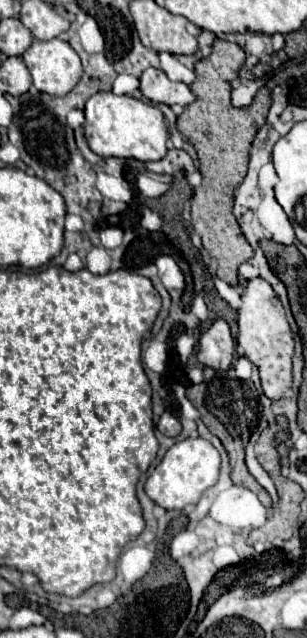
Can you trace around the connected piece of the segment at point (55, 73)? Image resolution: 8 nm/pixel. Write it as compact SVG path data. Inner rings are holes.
M60 38L48 42L34 40L22 58L32 74L34 86L46 94L64 96L82 78L80 56Z

